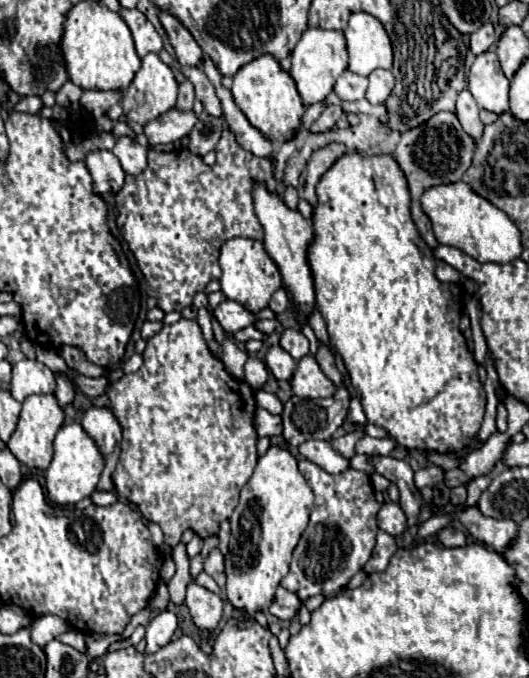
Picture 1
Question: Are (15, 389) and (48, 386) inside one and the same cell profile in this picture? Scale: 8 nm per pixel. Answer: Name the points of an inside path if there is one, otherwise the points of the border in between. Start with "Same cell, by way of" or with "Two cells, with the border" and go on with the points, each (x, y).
Same cell, by way of (44, 382)

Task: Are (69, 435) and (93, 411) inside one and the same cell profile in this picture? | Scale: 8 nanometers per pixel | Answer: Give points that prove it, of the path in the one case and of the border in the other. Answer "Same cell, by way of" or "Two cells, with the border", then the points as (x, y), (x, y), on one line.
Two cells, with the border (81, 424), (82, 428), (96, 440), (96, 444), (99, 444), (100, 450), (104, 453), (105, 466), (97, 489)

